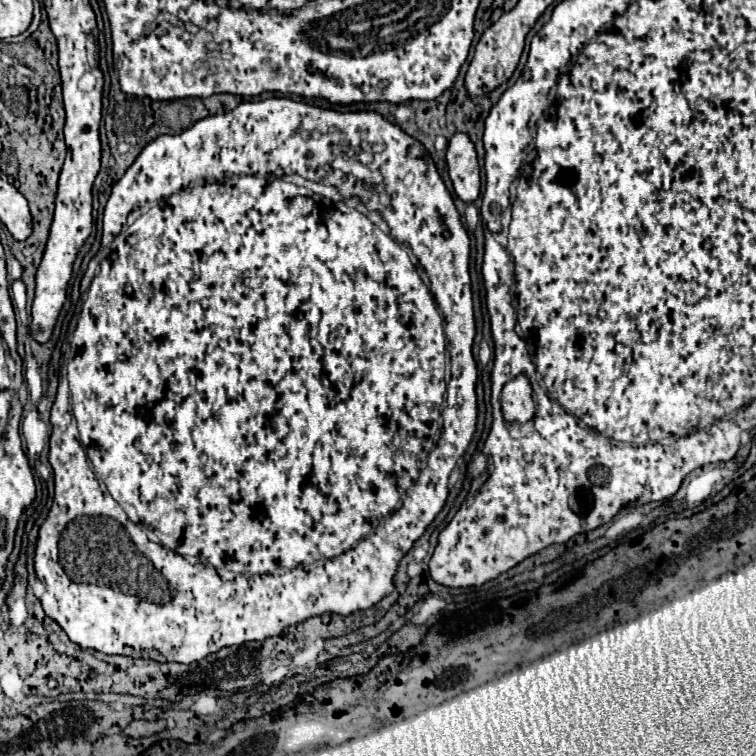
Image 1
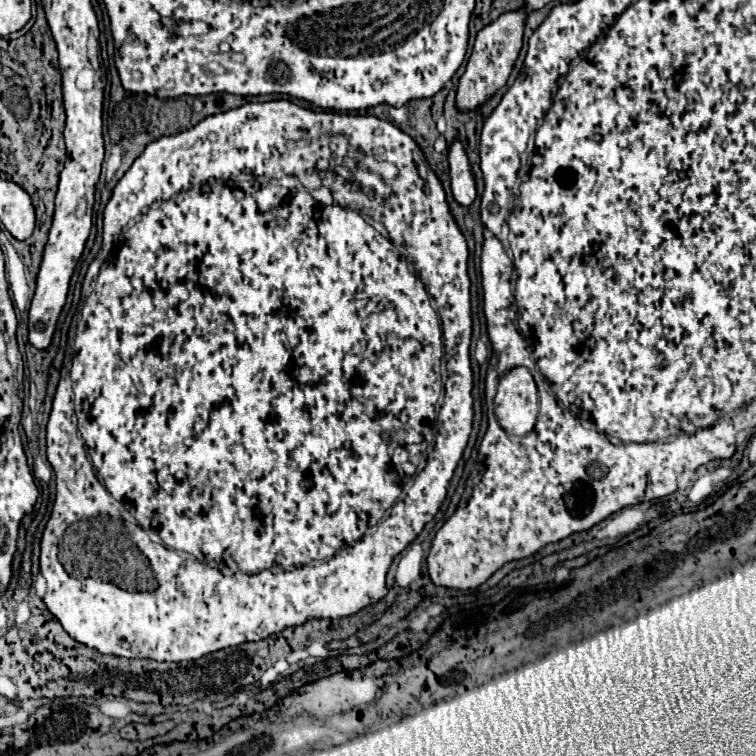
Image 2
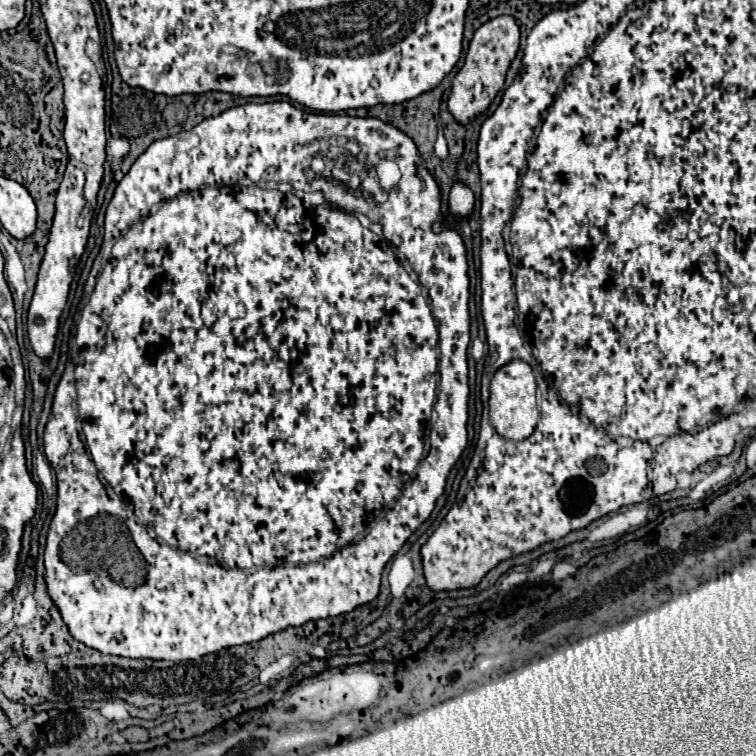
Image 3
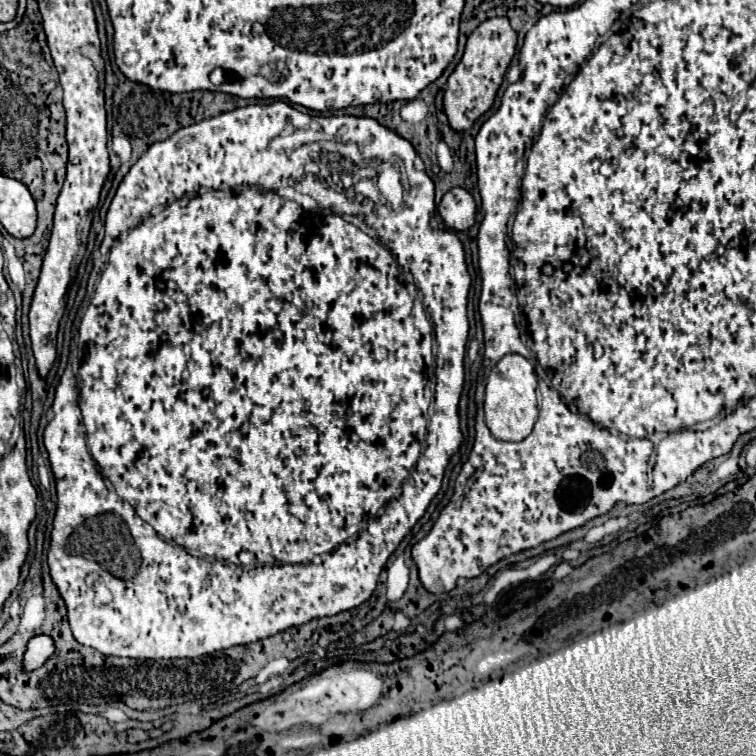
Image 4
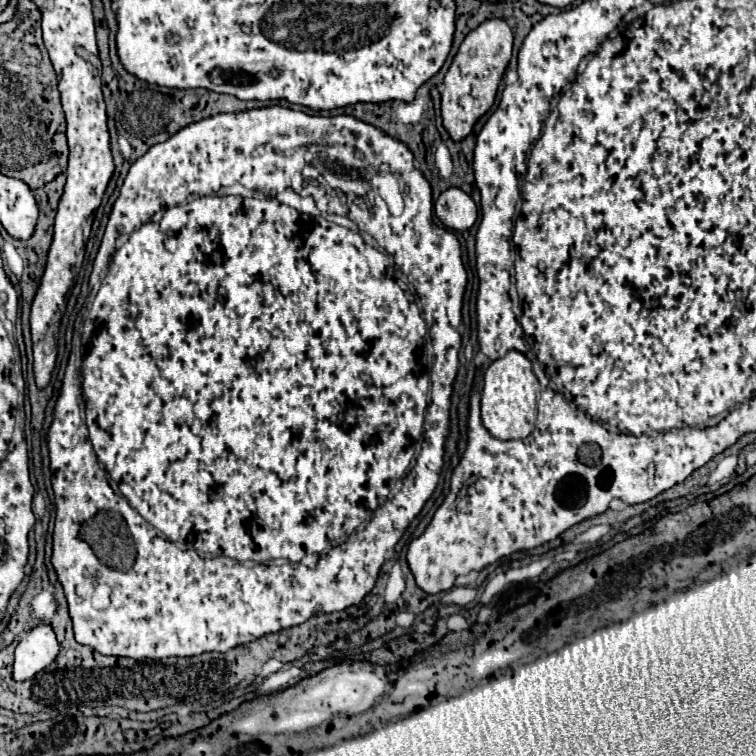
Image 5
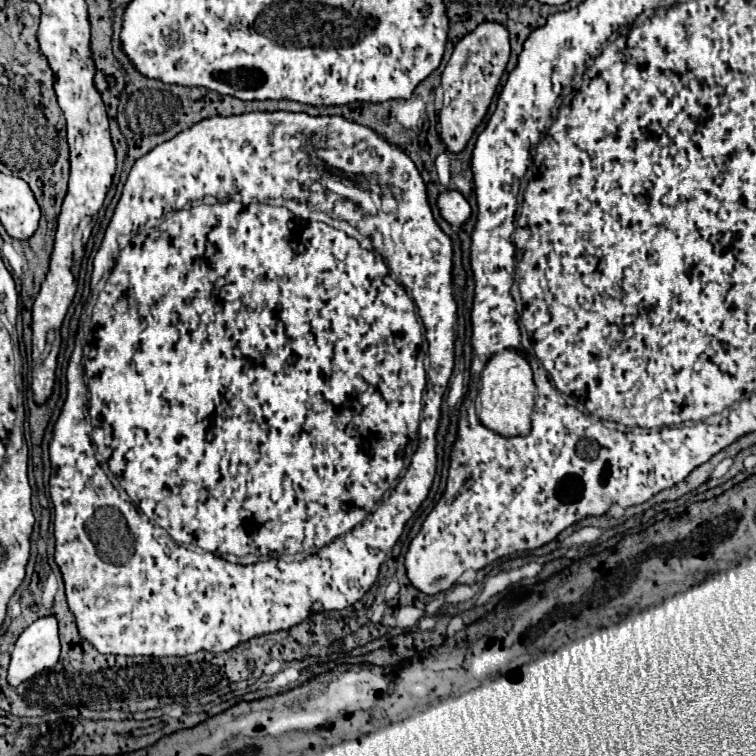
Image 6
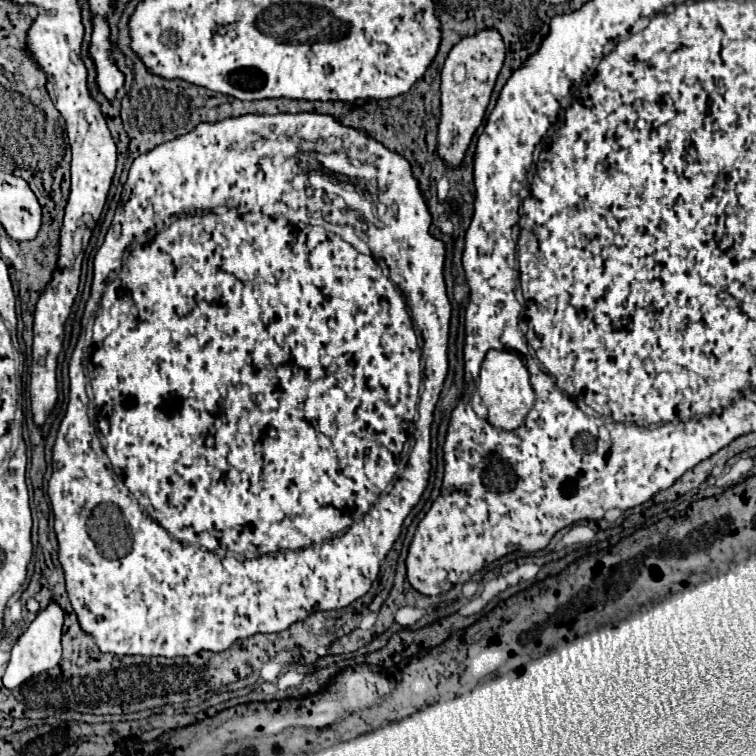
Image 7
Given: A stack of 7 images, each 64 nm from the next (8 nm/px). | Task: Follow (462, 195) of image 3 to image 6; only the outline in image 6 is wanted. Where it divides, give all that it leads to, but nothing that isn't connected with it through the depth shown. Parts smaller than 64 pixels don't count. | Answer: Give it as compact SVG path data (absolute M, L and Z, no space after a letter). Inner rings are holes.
M444 190L444 192L440 192L436 204L438 204L438 210L440 210L442 218L448 224L456 226L456 228L466 224L470 220L470 216L472 216L472 208L470 208L468 200L458 190Z

